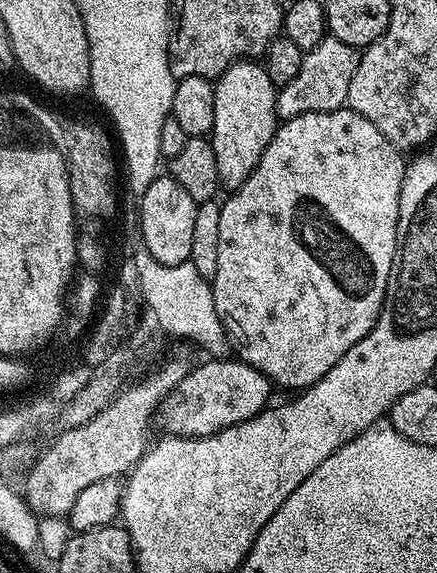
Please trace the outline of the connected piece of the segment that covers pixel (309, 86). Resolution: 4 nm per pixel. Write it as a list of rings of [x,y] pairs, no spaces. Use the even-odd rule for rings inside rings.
[[[327,35],[312,49],[303,54],[301,71],[289,83],[278,90],[275,99],[275,111],[280,118],[296,117],[302,113],[328,113],[334,109],[342,109],[347,105],[349,83],[353,83],[353,71],[357,71],[357,63],[361,56],[360,50],[349,43],[341,43],[341,39]]]

